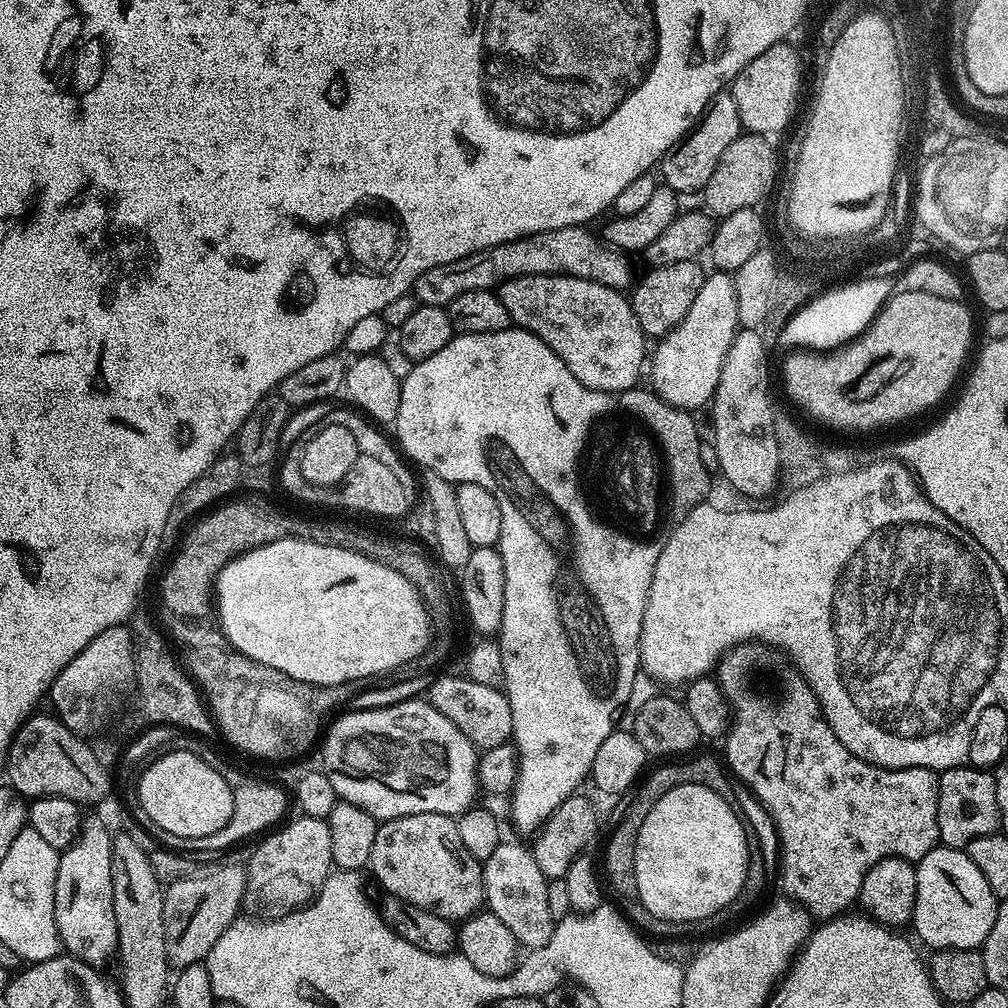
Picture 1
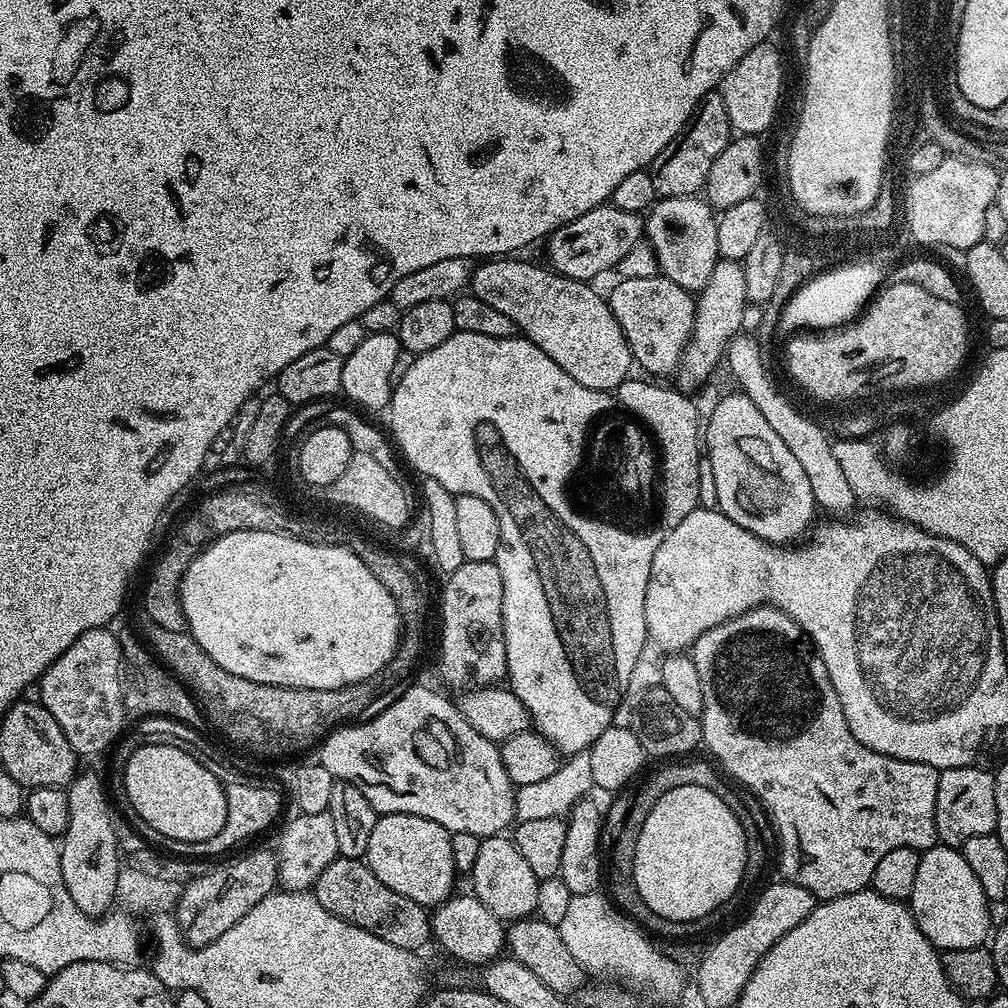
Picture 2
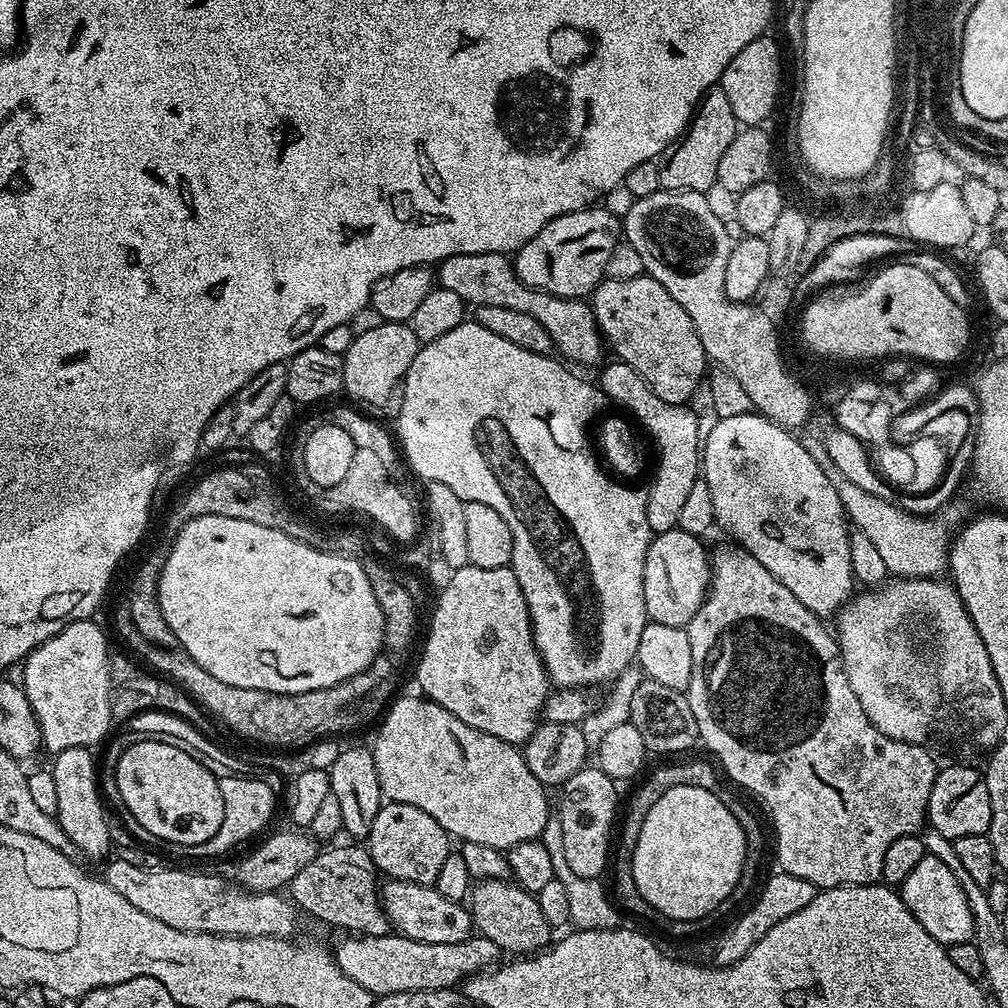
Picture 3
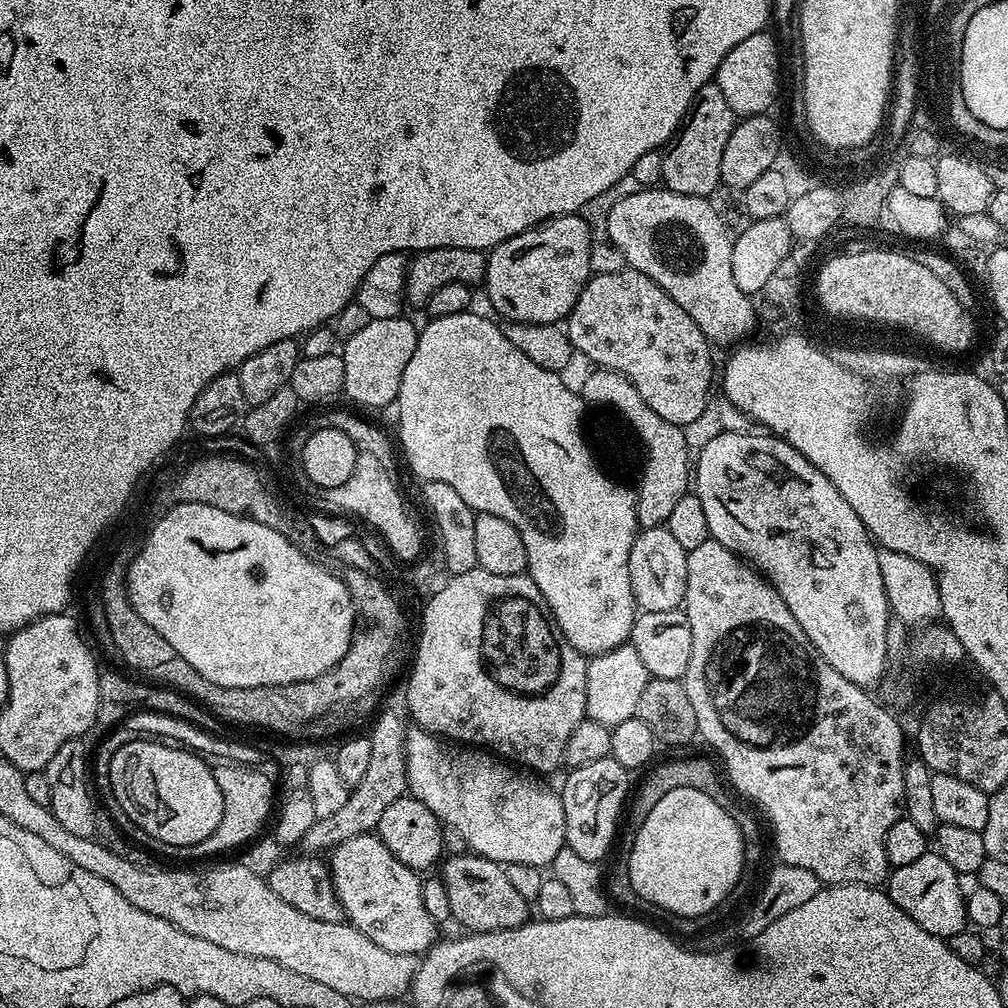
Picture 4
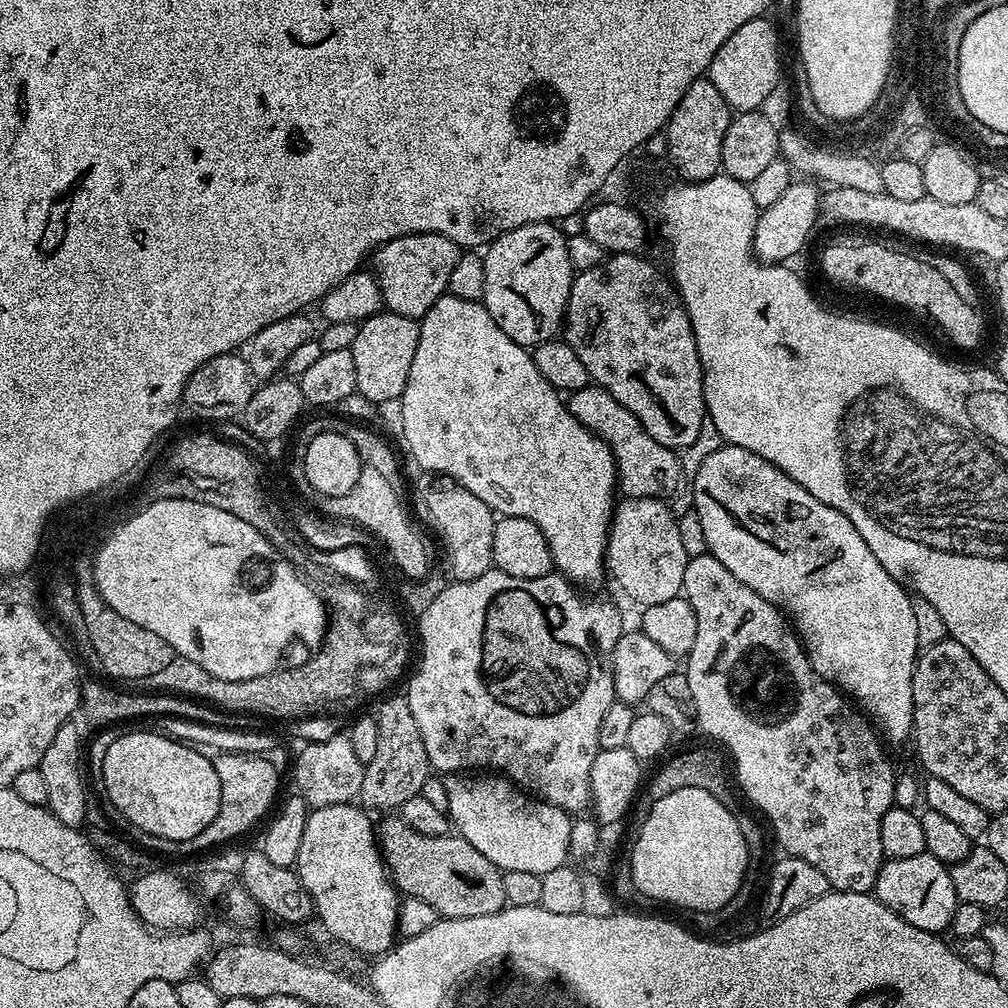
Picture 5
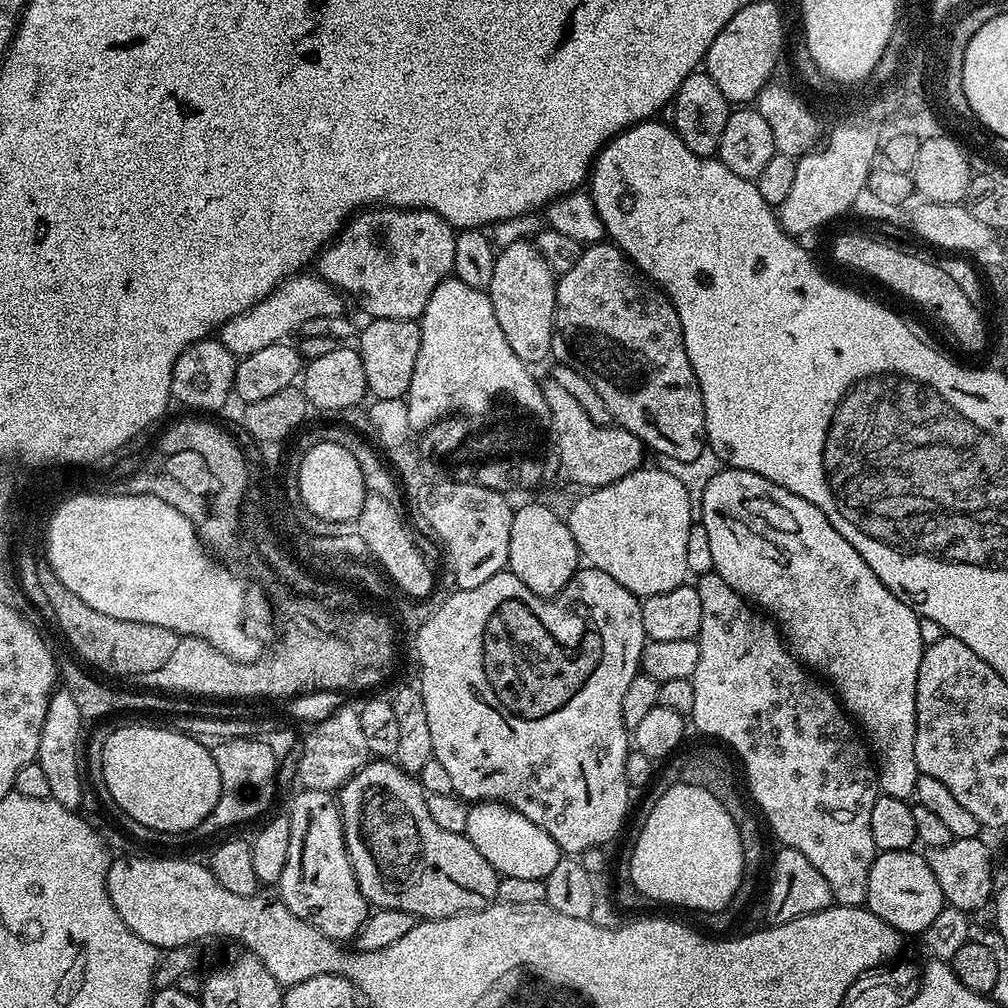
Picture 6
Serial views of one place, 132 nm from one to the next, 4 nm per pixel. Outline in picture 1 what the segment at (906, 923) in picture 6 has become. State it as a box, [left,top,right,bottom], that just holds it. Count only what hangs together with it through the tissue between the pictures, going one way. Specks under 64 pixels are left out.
[910,846,998,949]

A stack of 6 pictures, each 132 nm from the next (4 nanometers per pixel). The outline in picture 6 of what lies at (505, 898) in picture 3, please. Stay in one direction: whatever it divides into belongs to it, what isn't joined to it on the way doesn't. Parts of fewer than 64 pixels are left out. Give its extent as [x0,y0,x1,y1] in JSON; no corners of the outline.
[338,758,496,921]

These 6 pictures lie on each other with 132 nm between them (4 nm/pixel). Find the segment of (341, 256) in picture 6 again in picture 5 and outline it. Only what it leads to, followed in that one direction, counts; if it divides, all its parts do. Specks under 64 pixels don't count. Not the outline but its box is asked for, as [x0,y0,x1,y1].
[370,232,461,320]

